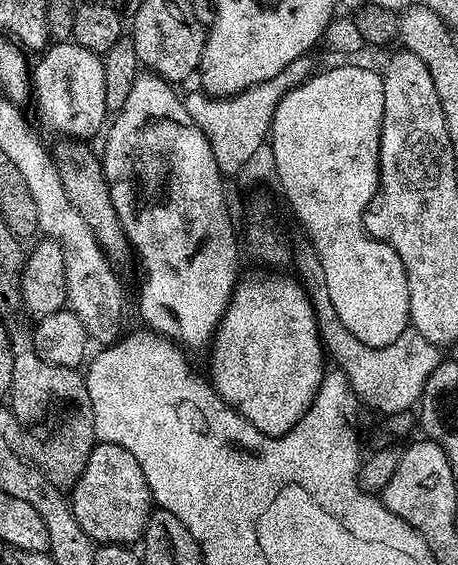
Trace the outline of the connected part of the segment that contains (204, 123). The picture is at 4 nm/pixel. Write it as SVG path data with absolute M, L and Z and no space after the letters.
M299 56L285 67L279 74L274 74L273 78L268 78L264 82L256 83L248 87L246 91L240 92L231 97L213 97L202 90L185 95L183 99L187 113L190 114L195 124L210 142L210 148L214 151L215 162L221 175L239 175L252 154L260 146L265 145L272 129L274 112L278 108L278 103L292 89L304 84L311 75L315 73L314 56Z

